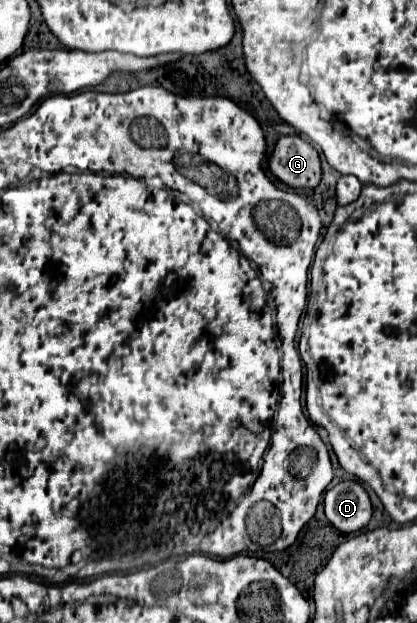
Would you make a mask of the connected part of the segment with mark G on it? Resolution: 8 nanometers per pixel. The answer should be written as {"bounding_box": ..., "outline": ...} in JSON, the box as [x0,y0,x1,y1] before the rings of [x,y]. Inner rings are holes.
{"bounding_box":[269,136,321,188],"outline":[[[299,136],[279,138],[269,170],[291,188],[315,188],[321,182],[319,154]]]}

